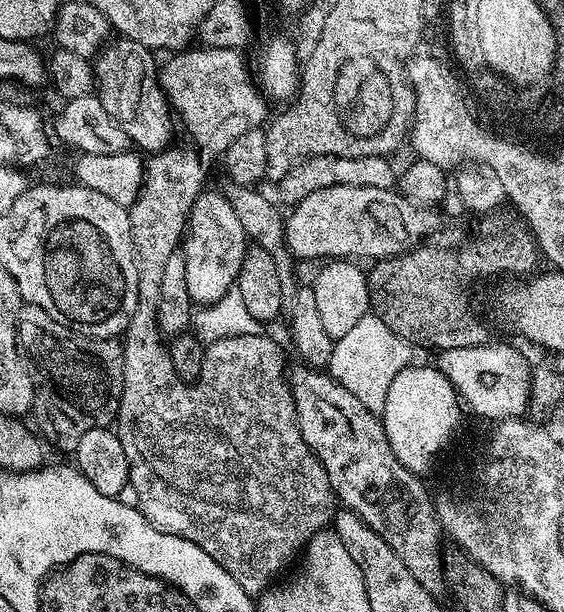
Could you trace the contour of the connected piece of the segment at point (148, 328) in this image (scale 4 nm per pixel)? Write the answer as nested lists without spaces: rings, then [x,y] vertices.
[[[166,148],[156,151],[153,158],[144,163],[143,181],[141,193],[133,205],[128,207],[129,219],[131,220],[131,236],[133,248],[137,252],[137,275],[139,276],[139,300],[135,312],[131,316],[128,328],[123,335],[123,349],[125,351],[125,363],[123,364],[123,384],[121,385],[121,399],[115,419],[115,432],[123,444],[123,452],[127,452],[129,461],[129,485],[135,488],[137,493],[137,506],[145,519],[157,529],[174,534],[180,538],[191,540],[191,544],[199,544],[211,560],[218,562],[247,592],[250,596],[260,596],[270,589],[278,581],[277,578],[289,565],[292,567],[298,561],[299,555],[308,546],[320,530],[326,529],[334,521],[335,511],[339,503],[337,494],[331,488],[331,480],[323,468],[323,464],[313,455],[313,449],[303,440],[297,423],[297,404],[293,400],[294,387],[289,386],[285,379],[285,354],[268,338],[264,332],[256,334],[244,334],[243,336],[227,336],[219,338],[216,342],[210,342],[205,346],[205,359],[201,369],[200,378],[190,384],[186,379],[180,378],[171,364],[166,343],[163,341],[161,330],[157,327],[157,305],[159,304],[159,280],[163,280],[163,268],[167,265],[167,256],[171,256],[182,245],[183,235],[187,230],[189,213],[195,204],[195,200],[201,194],[205,182],[205,166],[201,158],[193,150],[173,150]]]

